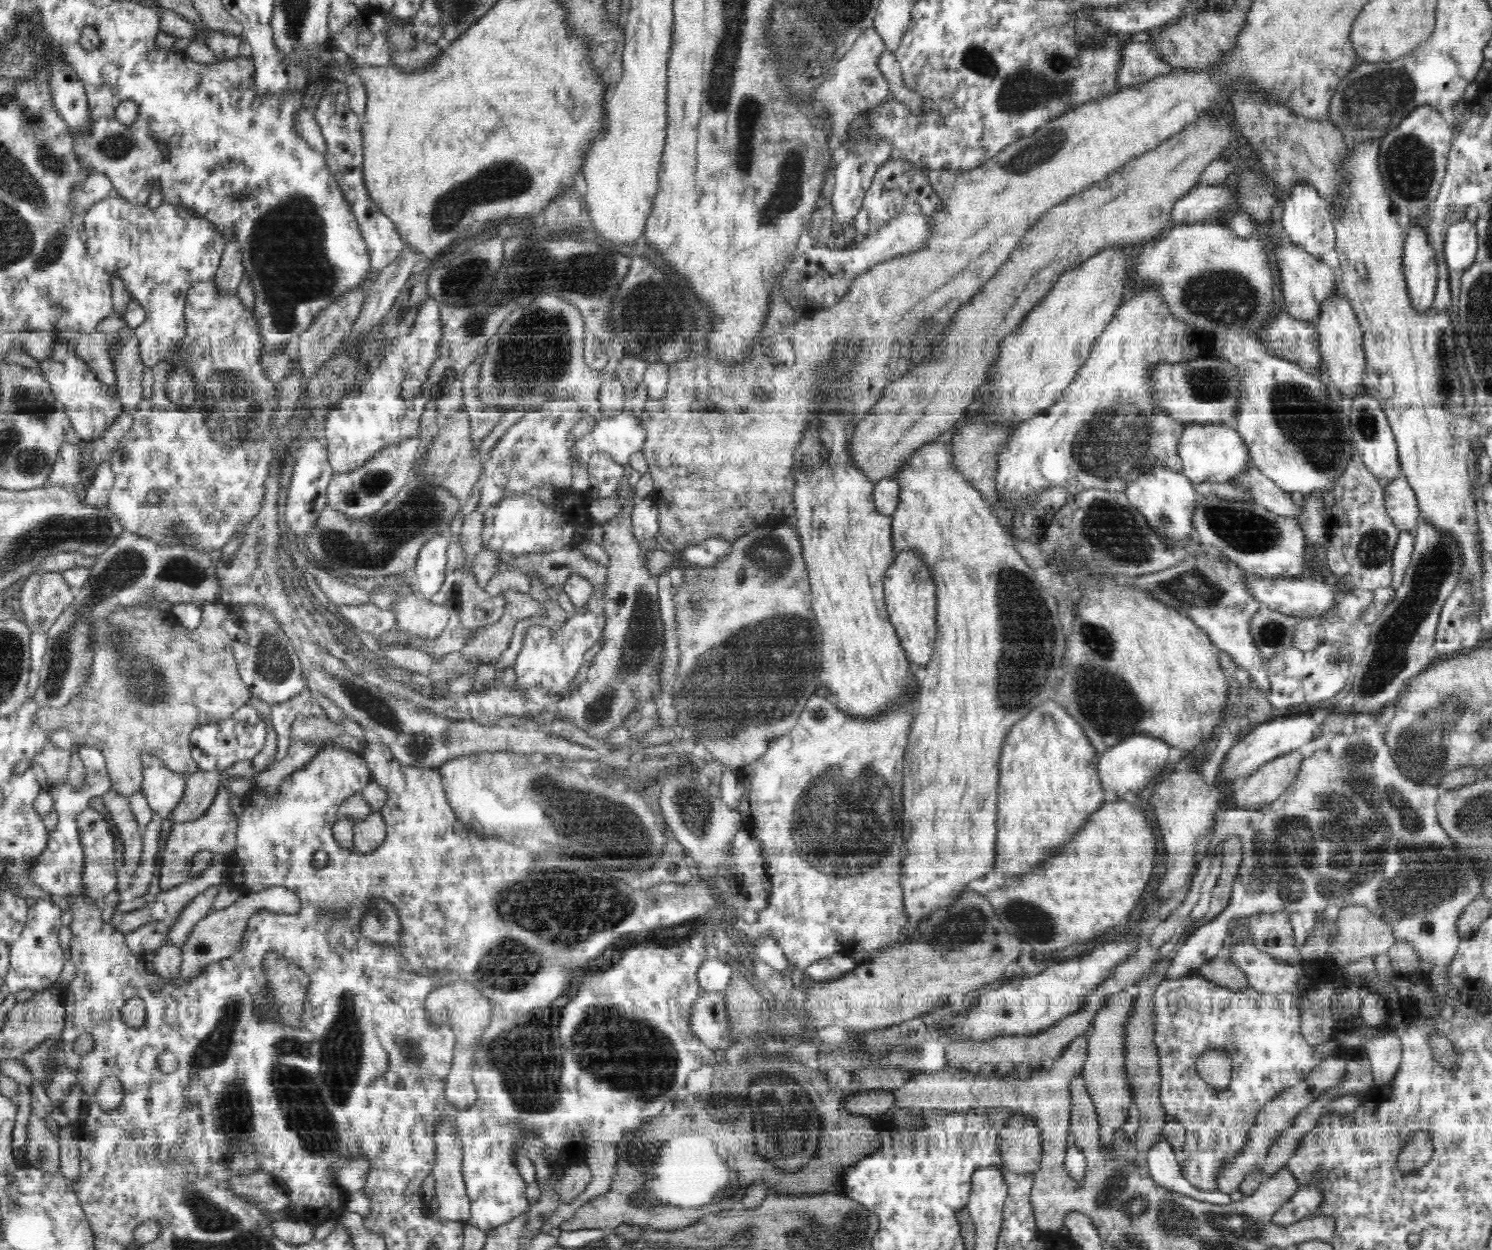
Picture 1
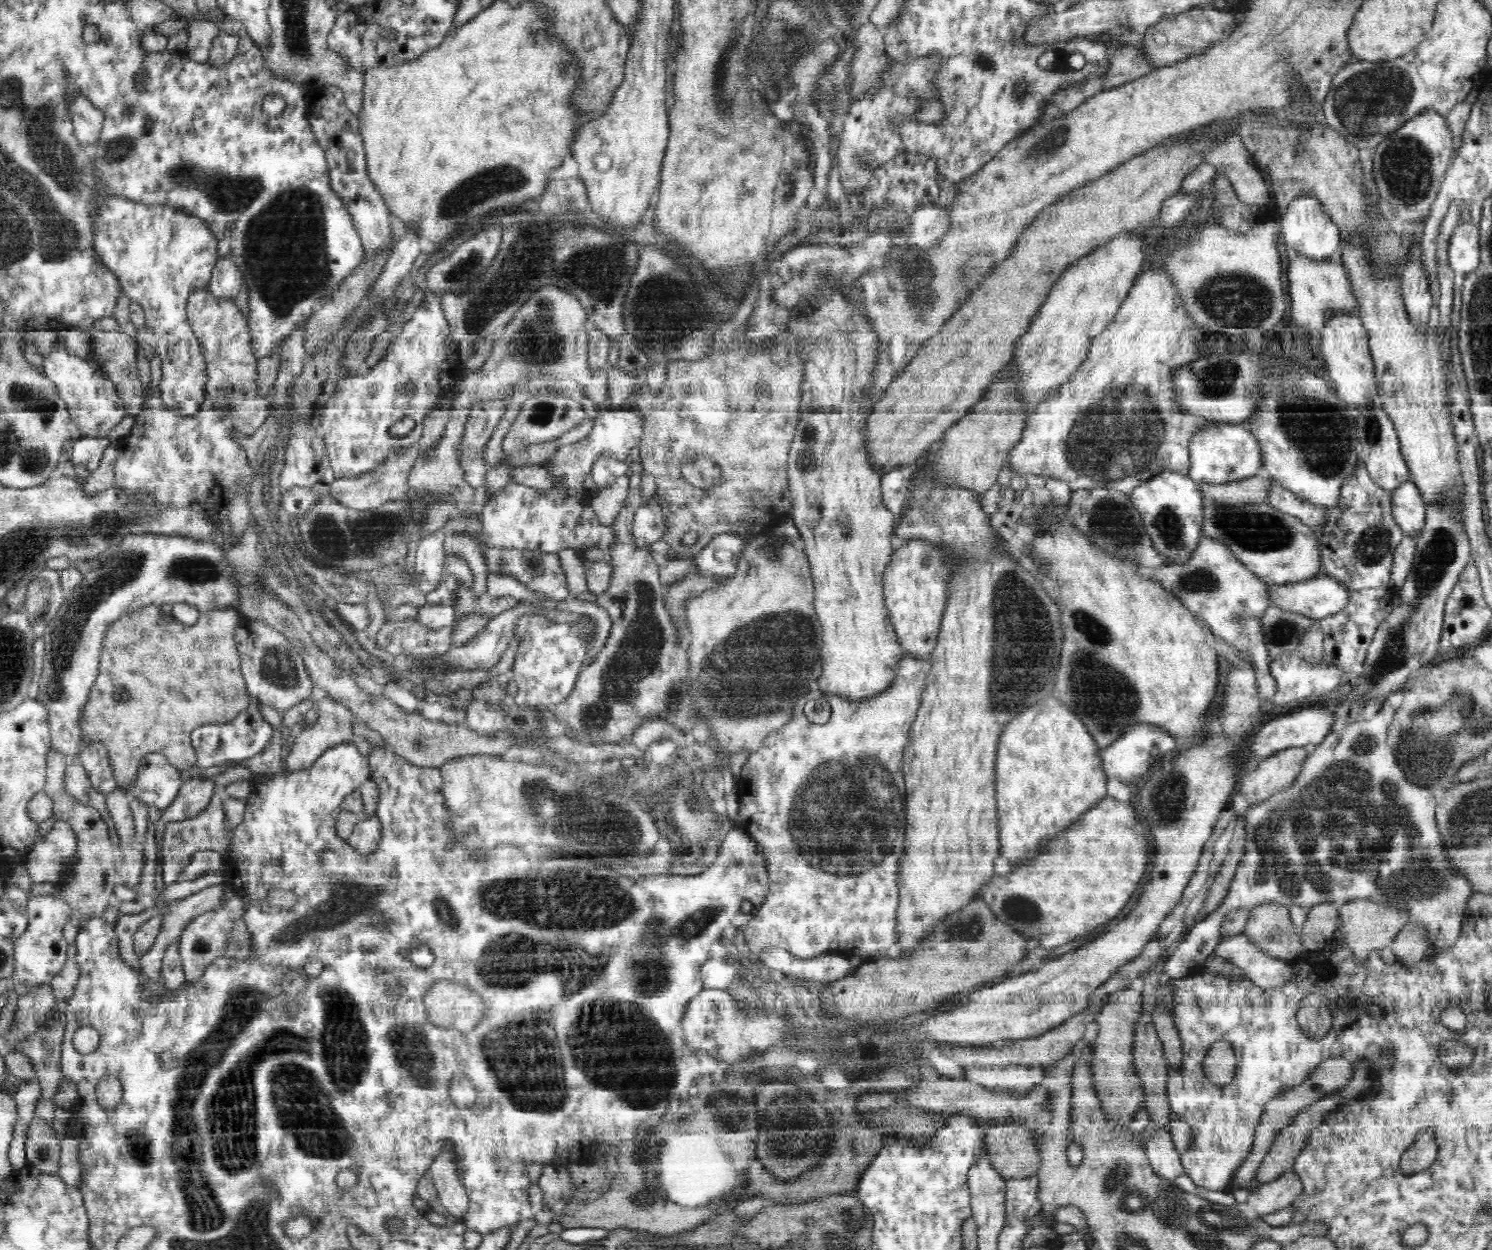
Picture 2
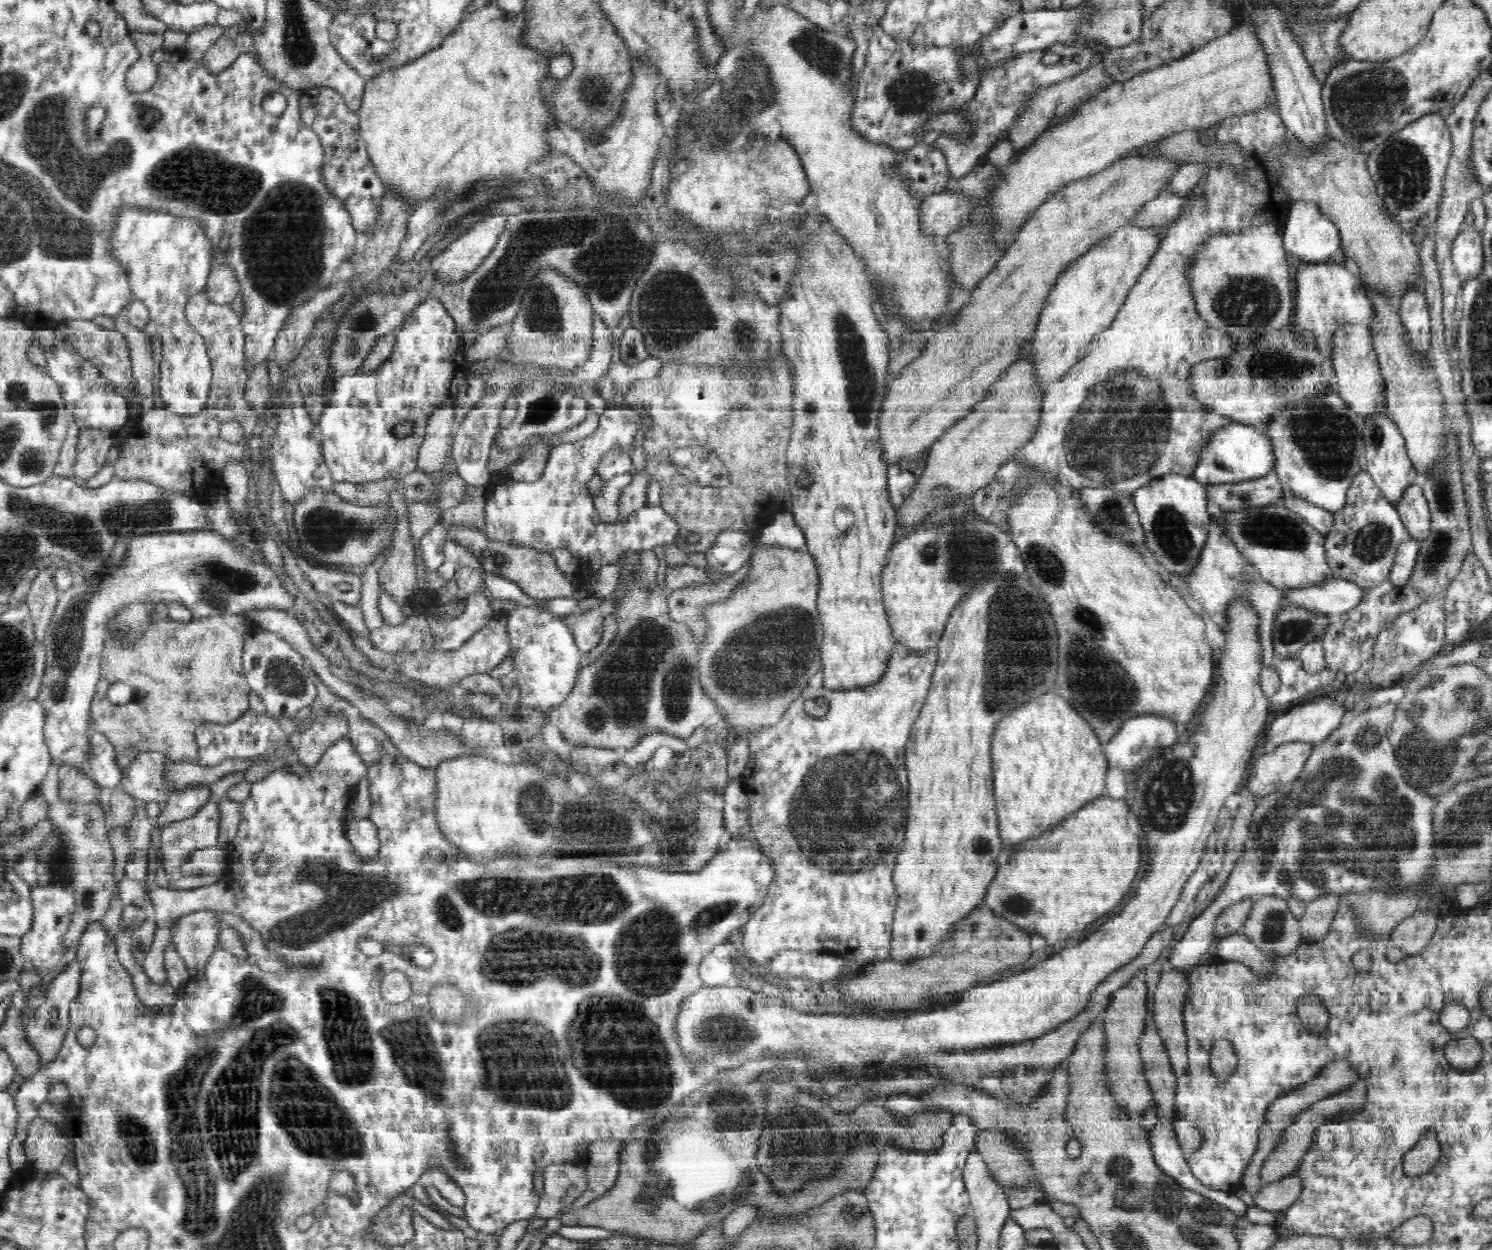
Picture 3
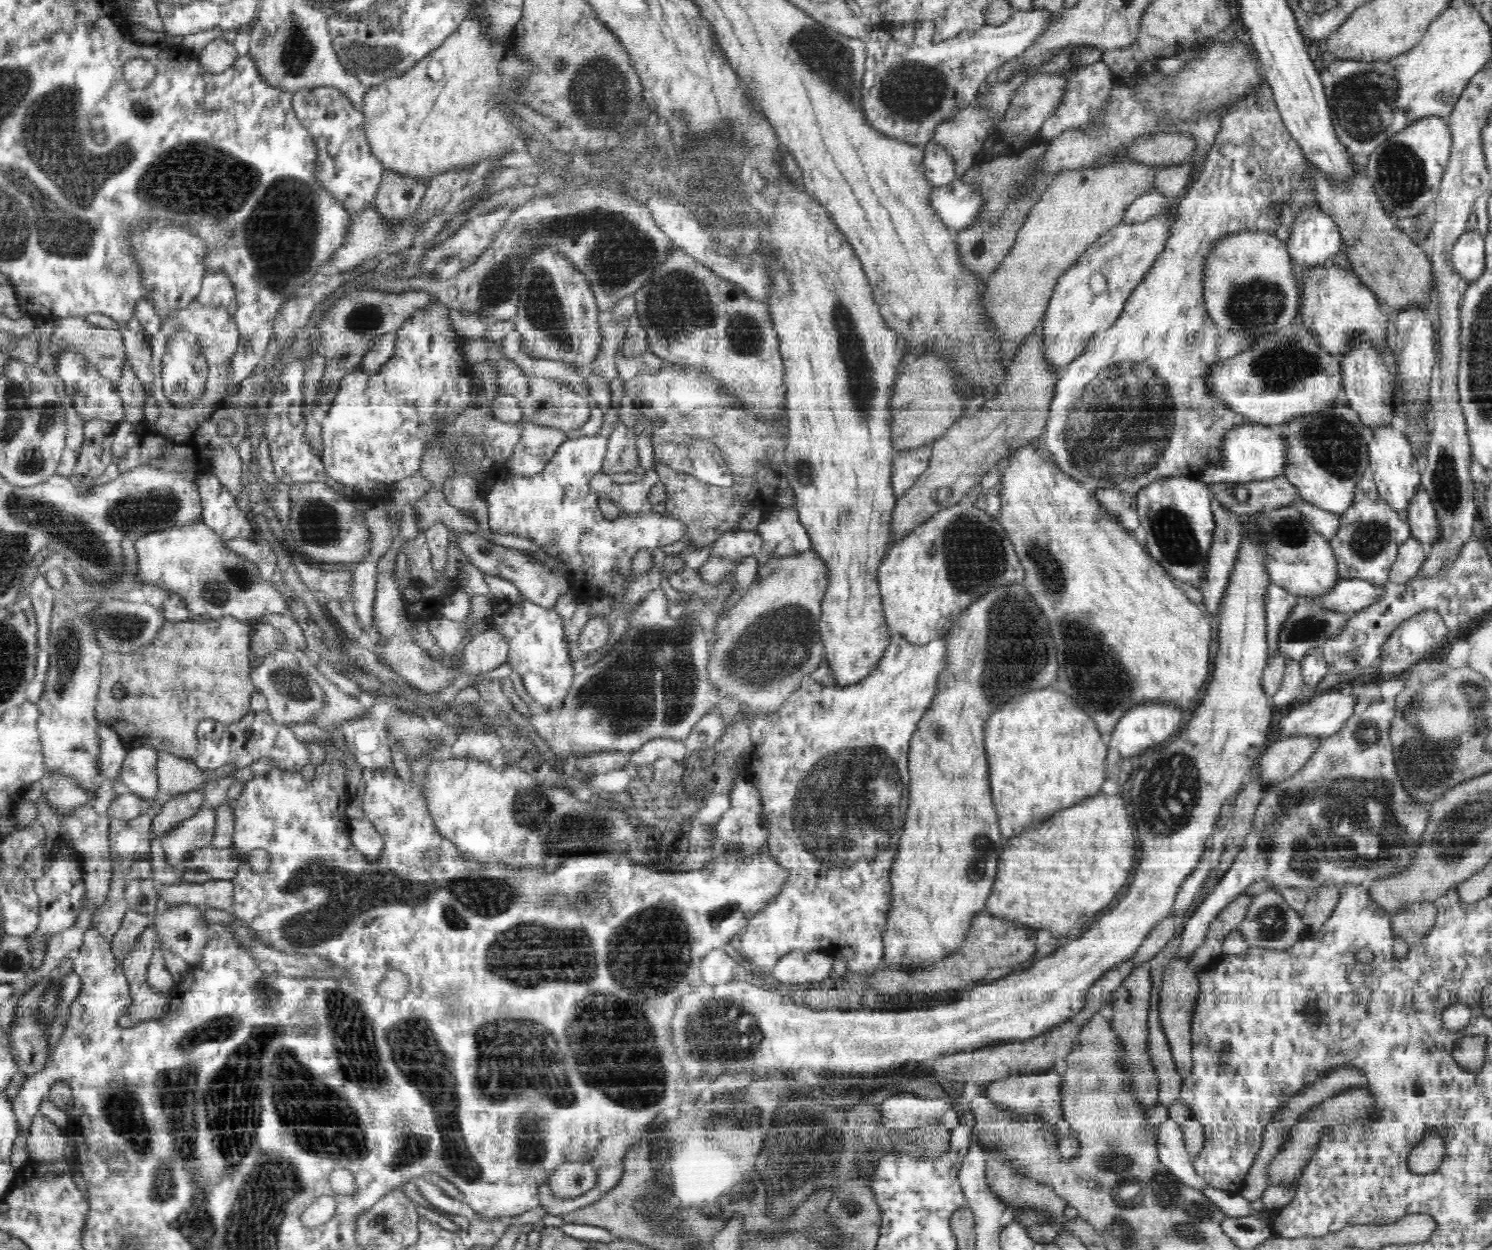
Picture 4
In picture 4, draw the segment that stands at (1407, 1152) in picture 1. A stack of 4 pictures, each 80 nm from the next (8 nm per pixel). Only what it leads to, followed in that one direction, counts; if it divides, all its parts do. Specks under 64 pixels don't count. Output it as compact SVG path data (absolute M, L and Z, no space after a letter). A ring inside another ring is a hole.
M1429 1132L1409 1152L1407 1164L1411 1172L1428 1174L1439 1169L1444 1155L1443 1138Z

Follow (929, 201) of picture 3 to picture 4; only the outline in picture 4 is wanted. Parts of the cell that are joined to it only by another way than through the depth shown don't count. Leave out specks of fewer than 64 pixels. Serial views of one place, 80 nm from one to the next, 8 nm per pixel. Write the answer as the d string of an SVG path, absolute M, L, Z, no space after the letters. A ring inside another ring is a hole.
M961 177L942 188L932 188L930 203L944 225L953 232L970 226L983 205L982 195L975 184L964 184Z

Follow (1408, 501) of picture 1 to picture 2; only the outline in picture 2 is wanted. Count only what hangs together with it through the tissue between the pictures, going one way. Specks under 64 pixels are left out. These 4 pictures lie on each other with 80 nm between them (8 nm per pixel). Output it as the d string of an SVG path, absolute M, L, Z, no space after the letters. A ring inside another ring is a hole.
M1411 480L1400 484L1391 496L1391 511L1394 513L1396 524L1406 535L1417 537L1424 528L1426 506L1420 491Z

